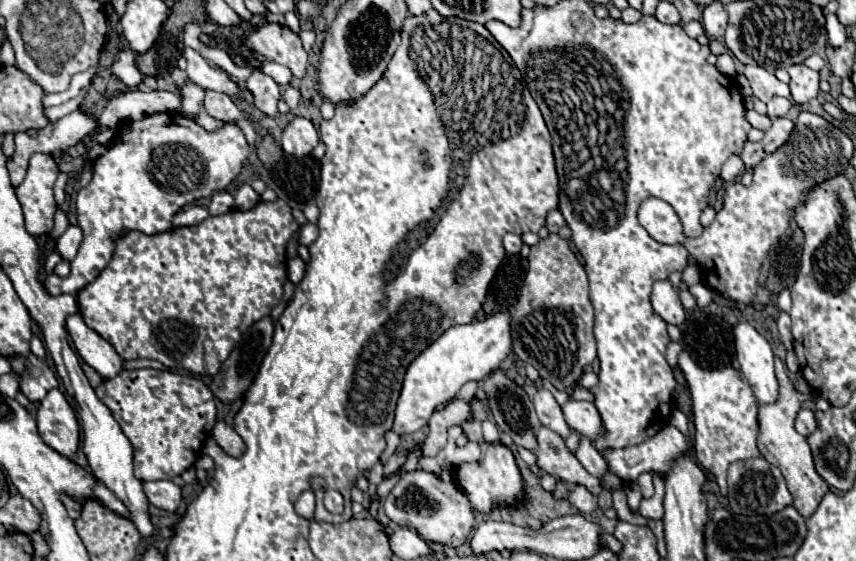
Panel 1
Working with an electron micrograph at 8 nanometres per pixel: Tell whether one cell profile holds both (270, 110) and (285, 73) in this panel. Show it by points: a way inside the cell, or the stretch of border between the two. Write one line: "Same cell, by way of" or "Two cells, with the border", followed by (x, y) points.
Two cells, with the border (261, 67), (262, 71), (271, 76), (271, 78), (273, 78), (273, 80), (275, 80), (275, 82), (277, 82), (277, 84), (279, 84), (281, 88)

